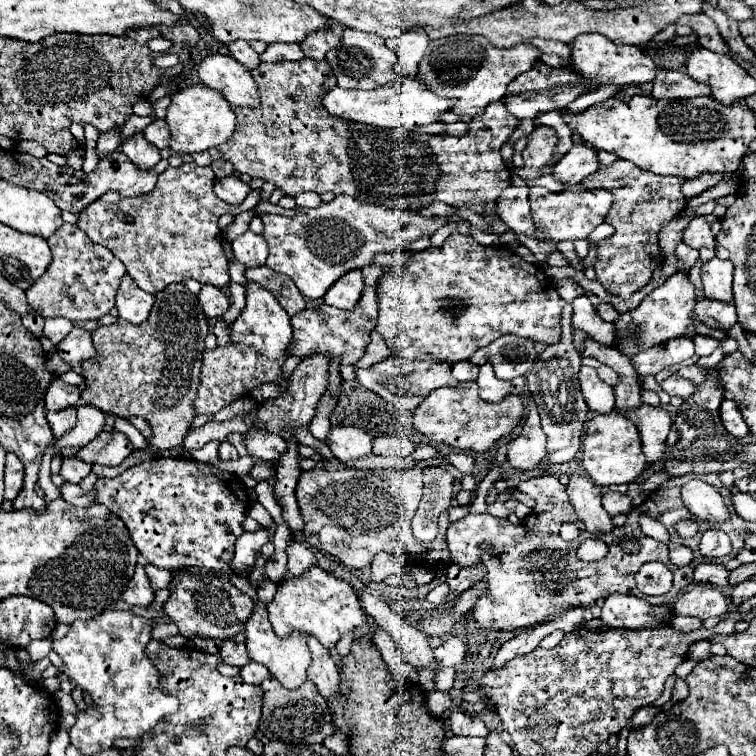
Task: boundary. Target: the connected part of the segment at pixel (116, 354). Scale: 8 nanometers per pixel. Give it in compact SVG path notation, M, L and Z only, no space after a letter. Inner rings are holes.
M169 284L155 294L155 304L149 318L133 326L117 320L111 326L95 330L93 346L97 354L83 362L81 374L85 378L83 402L115 416L141 416L153 430L147 446L133 450L137 460L147 460L147 450L163 452L181 446L191 420L195 418L193 400L197 396L201 354L205 352L205 336L209 334L207 320L201 312L197 296L183 284Z

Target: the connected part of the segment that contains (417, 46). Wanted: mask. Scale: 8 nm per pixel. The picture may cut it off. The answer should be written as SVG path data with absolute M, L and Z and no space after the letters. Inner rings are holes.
M411 28L401 36L389 38L387 46L395 52L395 72L397 76L417 76L417 66L427 50L429 36L423 28Z

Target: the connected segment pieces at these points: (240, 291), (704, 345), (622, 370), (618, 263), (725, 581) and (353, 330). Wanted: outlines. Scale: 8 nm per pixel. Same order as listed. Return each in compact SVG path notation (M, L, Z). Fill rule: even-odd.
M229 282L229 294L231 294L231 308L221 318L227 320L229 324L233 324L233 320L241 314L241 310L246 306L246 290L241 284Z
M697 334L697 336L693 338L693 342L695 342L695 350L697 350L699 356L711 354L711 352L719 346L719 340L715 340L713 336L701 336L701 334Z
M587 340L583 356L597 358L601 364L611 366L619 374L619 384L613 386L617 398L617 410L631 410L641 406L641 384L637 372L627 356L623 356L617 348L607 348L595 340Z
M617 160L611 166L601 166L595 174L583 180L583 186L607 188L615 202L607 214L607 222L617 230L611 238L599 242L595 272L603 288L619 298L629 298L641 290L653 276L653 270L661 264L659 232L685 210L685 198L681 194L681 180L671 176L657 176L641 172L637 166L625 160Z
M699 564L695 568L695 582L705 582L705 584L713 584L713 586L719 586L719 588L725 588L729 586L729 570L721 564Z
M371 264L369 268L363 270L365 290L353 310L339 310L327 304L315 304L295 314L295 318L291 318L295 340L289 346L289 354L305 358L315 352L321 352L327 354L329 358L343 356L343 364L355 364L365 354L365 348L369 344L369 332L377 324L377 282L385 274L385 270L387 268L379 264Z

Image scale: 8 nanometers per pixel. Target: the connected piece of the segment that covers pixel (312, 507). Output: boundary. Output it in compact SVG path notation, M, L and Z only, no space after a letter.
M421 462L401 468L377 470L323 470L315 468L303 472L297 482L297 504L305 522L305 542L339 558L345 566L365 568L373 562L375 554L389 552L403 566L427 566L445 570L451 566L451 554L445 542L449 514L439 516L439 534L433 542L425 544L411 532L411 520L423 496Z

